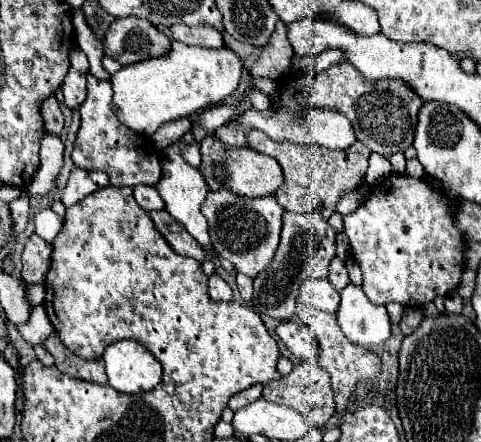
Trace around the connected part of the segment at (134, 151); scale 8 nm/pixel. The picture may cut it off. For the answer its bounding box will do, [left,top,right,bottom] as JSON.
[73,75,161,187]

